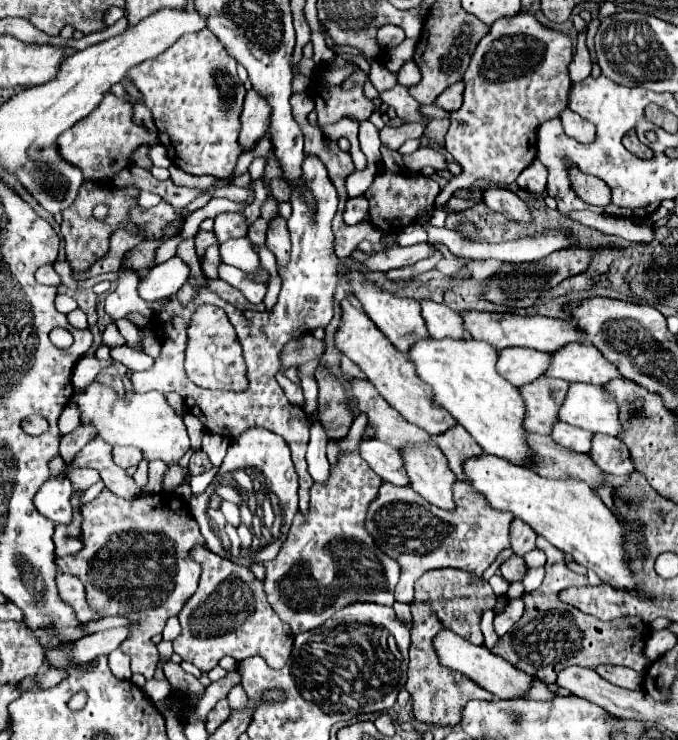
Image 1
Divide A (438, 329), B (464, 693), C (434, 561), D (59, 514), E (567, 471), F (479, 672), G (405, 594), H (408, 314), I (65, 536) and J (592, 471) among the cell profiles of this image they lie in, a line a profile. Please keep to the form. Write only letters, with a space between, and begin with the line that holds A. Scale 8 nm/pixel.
A
B
C G
D
E J
F
H
I

